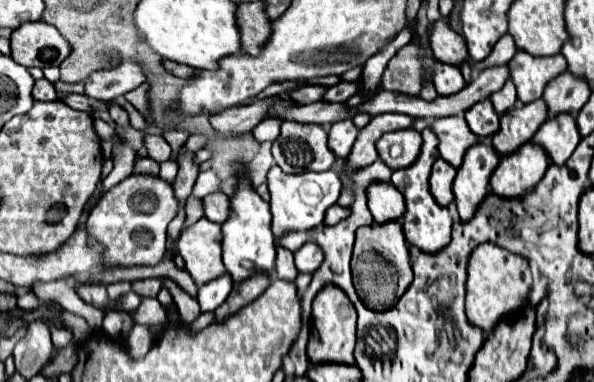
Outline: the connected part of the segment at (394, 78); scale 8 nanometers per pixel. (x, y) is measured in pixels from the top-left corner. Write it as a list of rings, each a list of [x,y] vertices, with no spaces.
[[[408,43],[386,65],[382,75],[382,89],[418,95],[422,89],[422,63],[426,65],[430,77],[430,63],[434,63],[434,57],[430,57],[422,47]]]

